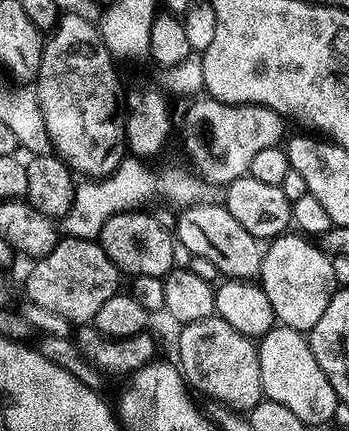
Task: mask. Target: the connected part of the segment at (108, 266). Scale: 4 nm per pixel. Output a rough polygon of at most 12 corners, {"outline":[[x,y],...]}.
{"outline":[[59,238],[32,266],[27,297],[93,324],[120,291],[93,239]]}

